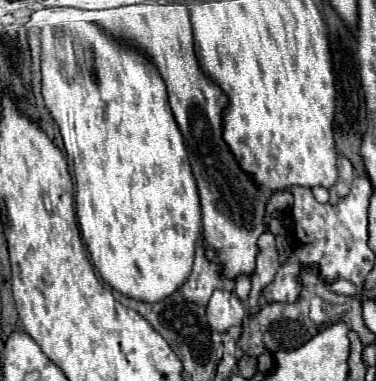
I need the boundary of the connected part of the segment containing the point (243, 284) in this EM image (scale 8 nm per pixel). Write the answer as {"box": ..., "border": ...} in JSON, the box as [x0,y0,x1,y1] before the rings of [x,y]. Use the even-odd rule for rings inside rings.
{"box":[235,275,251,301],"border":[[[239,275],[235,279],[235,295],[245,301],[249,297],[249,291],[251,291],[251,277],[249,275]]]}

